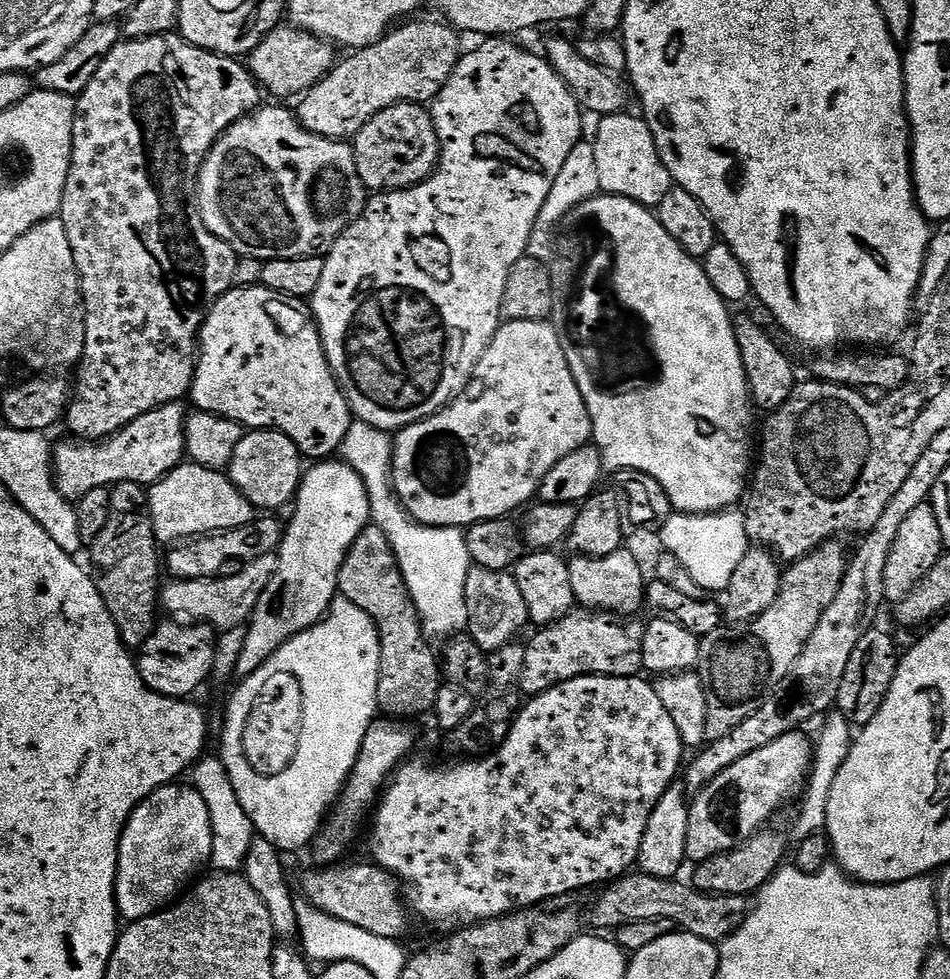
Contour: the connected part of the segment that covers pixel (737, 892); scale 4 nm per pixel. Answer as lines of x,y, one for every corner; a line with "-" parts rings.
761,830
734,850
718,854
709,860
701,860
695,865
696,873
690,877
693,888
707,892
709,896
751,897
759,892
762,885
772,879
772,875
785,863
784,836
780,832

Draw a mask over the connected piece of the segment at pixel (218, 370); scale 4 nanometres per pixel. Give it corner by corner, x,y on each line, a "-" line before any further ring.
233,286
212,303
198,337
196,373
192,378
190,400
201,412
225,416
248,430
275,430
286,434
298,446
301,457
323,462
341,451
346,434
354,423
348,399
330,370
316,321
307,311
295,308
269,288

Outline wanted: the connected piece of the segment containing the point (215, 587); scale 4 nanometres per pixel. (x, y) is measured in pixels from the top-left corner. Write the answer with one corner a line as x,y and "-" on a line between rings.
263,556
237,568
240,569
233,576
224,574
211,580
173,579
168,582
172,584
165,588
163,585
158,592
158,604
163,615
181,624
207,624
213,630
247,625
258,598
262,598
262,590
266,590
270,578
274,578
276,556

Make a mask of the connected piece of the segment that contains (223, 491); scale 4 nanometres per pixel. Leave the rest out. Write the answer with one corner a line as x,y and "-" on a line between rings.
182,462
173,472
168,472
147,489
146,511
152,518
152,529
156,531
157,541
161,545
188,542
193,538
211,536
217,532
229,532
238,526
251,524
254,519
252,504
233,486
223,471
191,462

